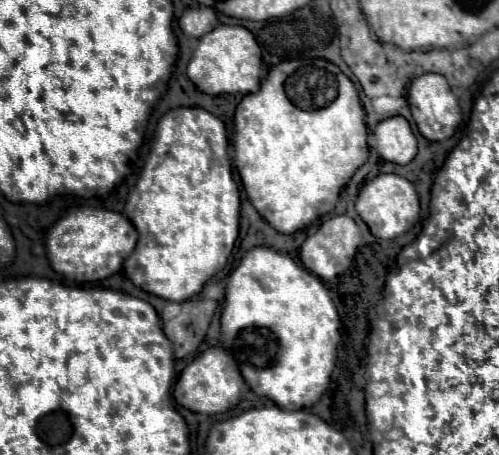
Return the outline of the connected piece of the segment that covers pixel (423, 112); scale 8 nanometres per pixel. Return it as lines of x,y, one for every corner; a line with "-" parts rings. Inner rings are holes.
421,74
417,76
407,92
407,102
413,114
413,120
419,128
419,132
431,140
431,142
439,142
439,140
447,140
455,134
459,122
461,122
461,108
457,102
457,96
451,92
447,80
441,74
-
433,124
439,124
439,130
433,130

